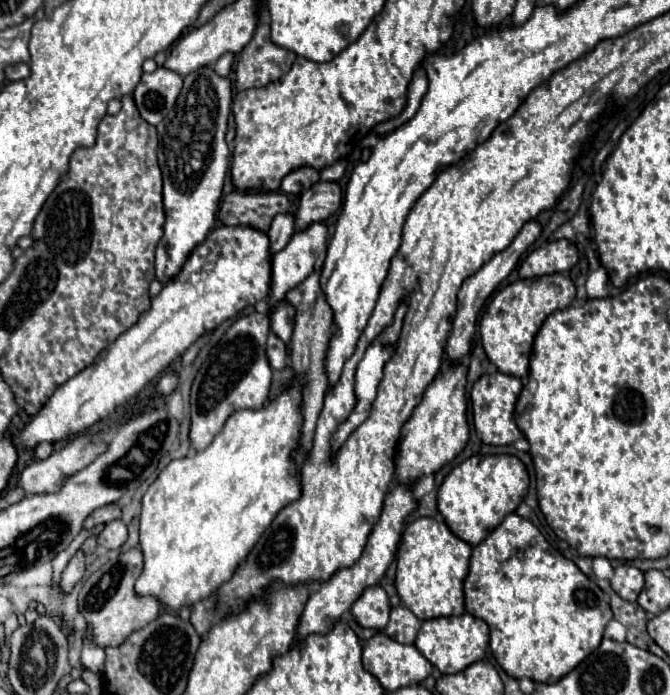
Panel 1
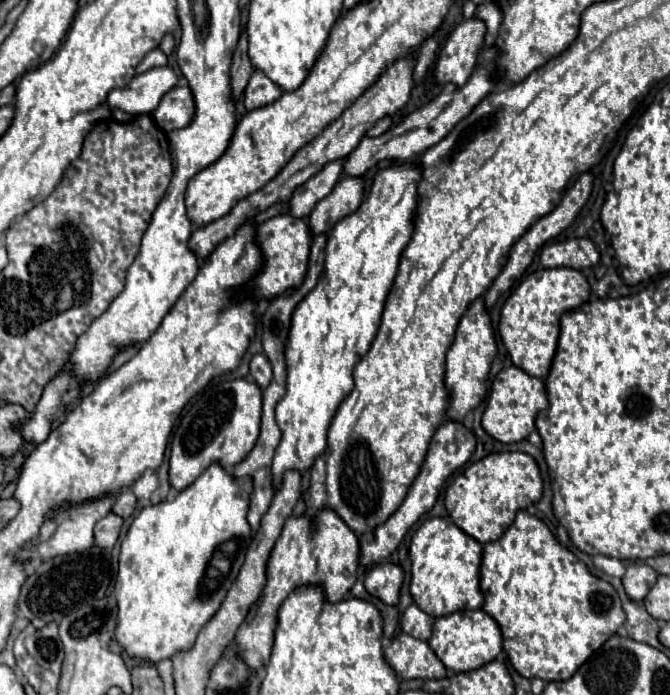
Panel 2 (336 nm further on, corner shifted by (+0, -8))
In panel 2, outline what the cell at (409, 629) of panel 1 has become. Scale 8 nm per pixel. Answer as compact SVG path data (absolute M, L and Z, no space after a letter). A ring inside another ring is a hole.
M410 604L404 614L402 614L402 620L400 620L400 626L402 626L402 632L418 638L418 640L428 640L430 634L432 634L432 624L434 624L434 618L428 616L426 612L422 612L416 604Z

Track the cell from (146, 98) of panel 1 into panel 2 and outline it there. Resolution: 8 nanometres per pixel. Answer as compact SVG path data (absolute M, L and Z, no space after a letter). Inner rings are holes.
M174 86L170 92L166 92L160 100L160 104L154 110L154 122L164 130L176 130L184 128L194 114L194 100L188 86Z

